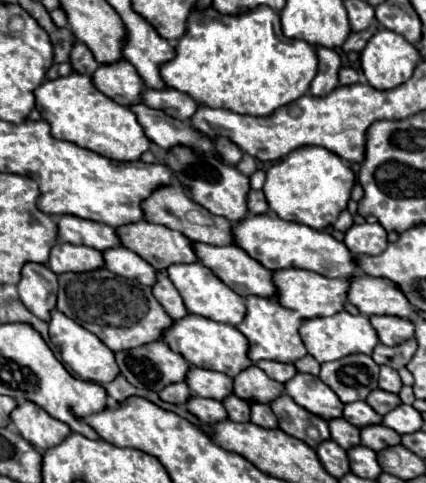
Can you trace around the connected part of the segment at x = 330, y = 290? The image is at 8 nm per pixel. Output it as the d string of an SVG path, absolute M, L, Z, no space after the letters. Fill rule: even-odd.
M276 270L274 272L274 284L278 288L278 302L294 312L298 312L302 318L318 318L318 316L332 316L336 312L344 310L344 304L348 302L348 288L350 284L346 280L326 278L322 274L310 272L310 270Z

